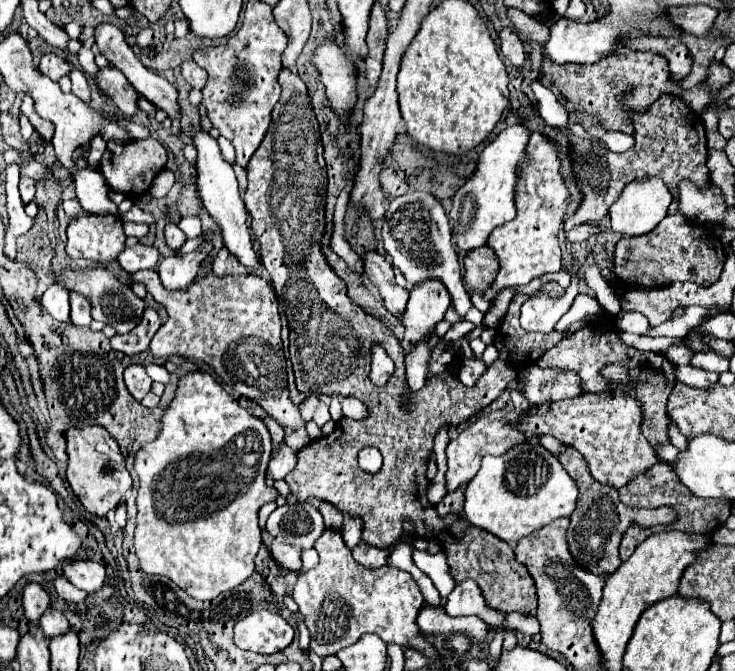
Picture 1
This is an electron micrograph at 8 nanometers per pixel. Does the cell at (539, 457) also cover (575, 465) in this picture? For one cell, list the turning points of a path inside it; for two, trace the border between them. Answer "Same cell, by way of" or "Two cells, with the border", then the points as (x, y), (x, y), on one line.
Two cells, with the border (558, 455), (559, 462), (561, 462), (563, 468), (565, 468), (578, 486), (577, 507), (570, 517)

